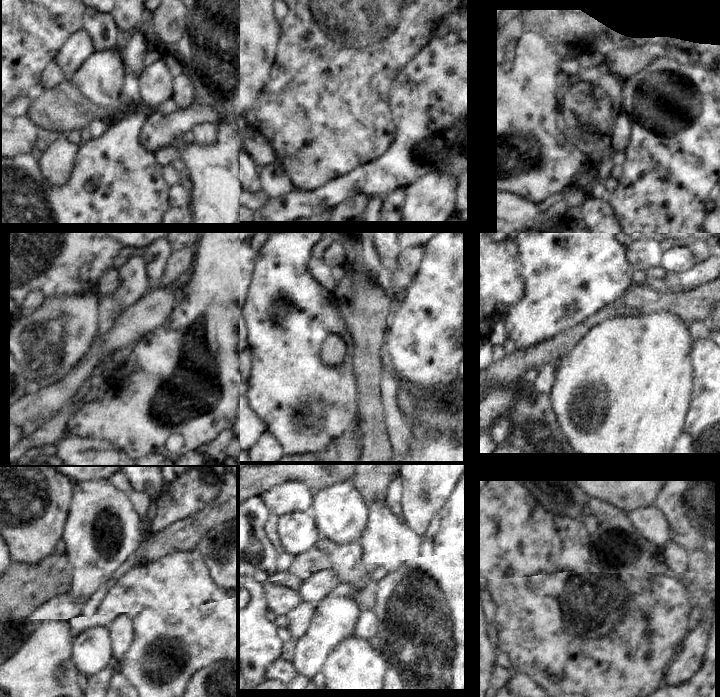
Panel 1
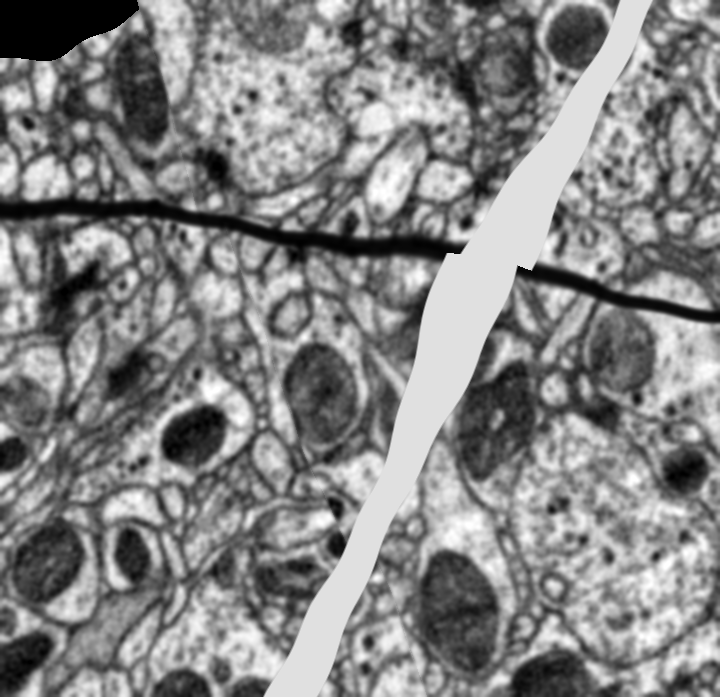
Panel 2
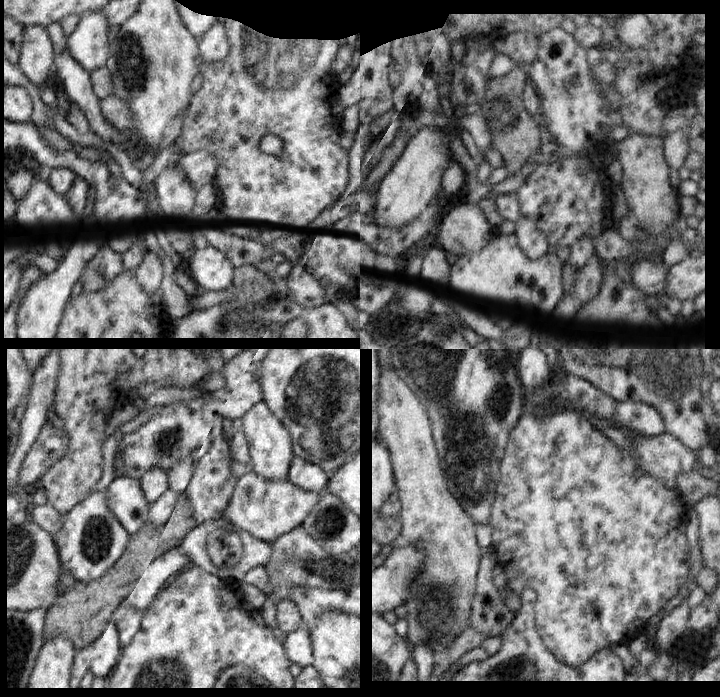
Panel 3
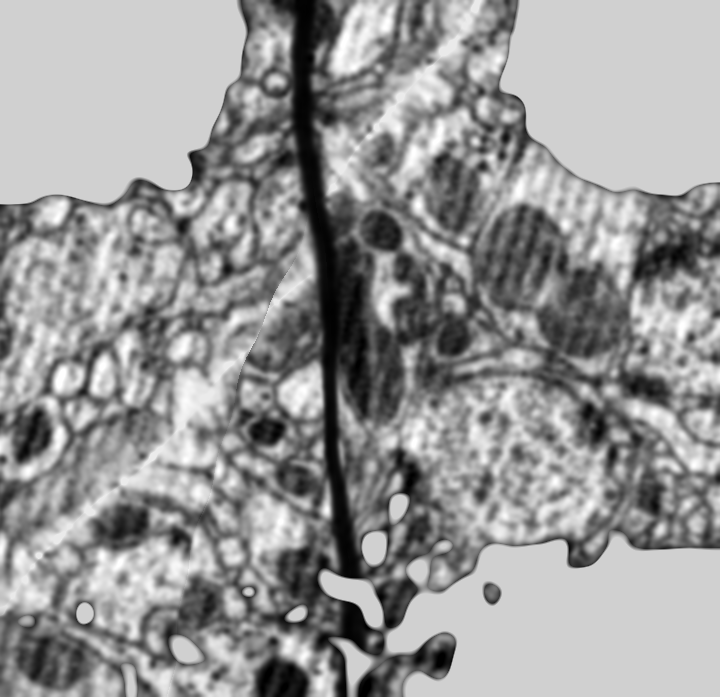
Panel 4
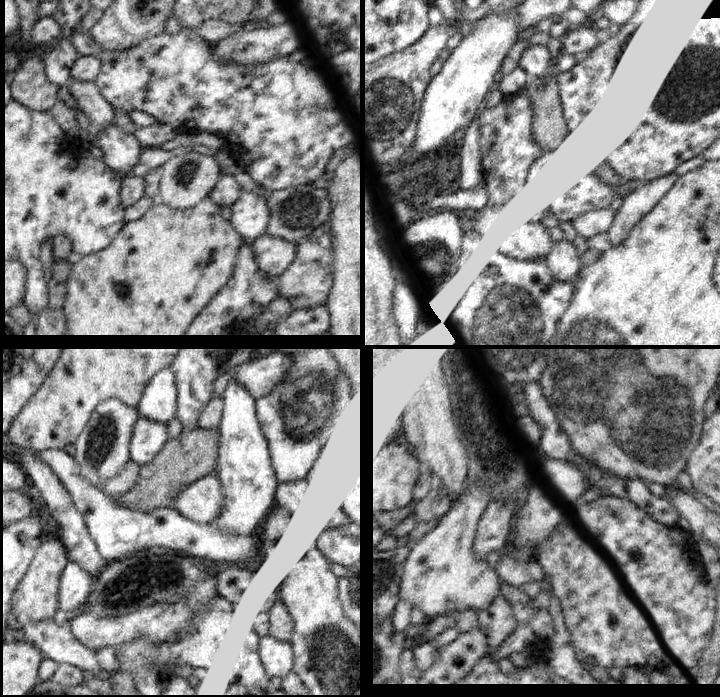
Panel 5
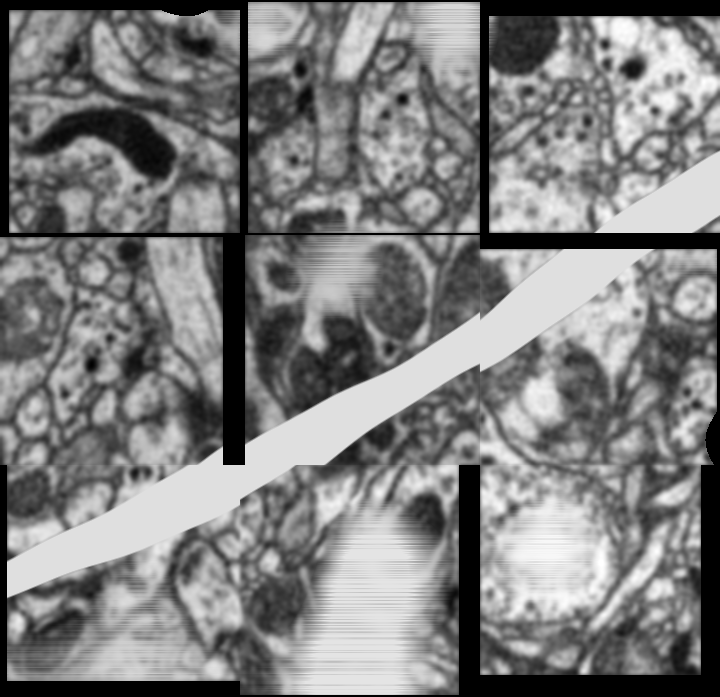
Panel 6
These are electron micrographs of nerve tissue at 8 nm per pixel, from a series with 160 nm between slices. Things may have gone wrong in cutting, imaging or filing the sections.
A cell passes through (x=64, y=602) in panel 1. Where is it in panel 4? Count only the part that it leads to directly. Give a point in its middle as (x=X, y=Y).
(x=185, y=490)

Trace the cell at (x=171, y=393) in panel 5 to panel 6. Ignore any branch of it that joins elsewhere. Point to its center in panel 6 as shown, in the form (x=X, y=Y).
(x=33, y=417)

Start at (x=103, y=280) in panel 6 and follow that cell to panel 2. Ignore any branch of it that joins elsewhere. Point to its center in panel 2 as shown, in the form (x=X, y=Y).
(x=227, y=254)

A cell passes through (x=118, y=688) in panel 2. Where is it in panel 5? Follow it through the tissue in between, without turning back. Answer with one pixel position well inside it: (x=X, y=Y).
(x=76, y=583)

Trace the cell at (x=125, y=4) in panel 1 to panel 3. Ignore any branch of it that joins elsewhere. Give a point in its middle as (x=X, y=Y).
(x=36, y=54)

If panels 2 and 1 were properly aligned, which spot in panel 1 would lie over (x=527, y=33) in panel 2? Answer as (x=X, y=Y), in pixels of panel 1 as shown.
(x=616, y=89)

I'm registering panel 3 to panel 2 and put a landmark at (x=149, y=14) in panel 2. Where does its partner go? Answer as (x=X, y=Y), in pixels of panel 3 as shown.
(x=158, y=63)

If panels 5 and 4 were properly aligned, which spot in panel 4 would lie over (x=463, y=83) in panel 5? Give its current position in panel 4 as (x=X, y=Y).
(x=384, y=1)

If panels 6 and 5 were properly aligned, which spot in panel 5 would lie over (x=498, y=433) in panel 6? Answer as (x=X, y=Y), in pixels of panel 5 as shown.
(x=574, y=445)

